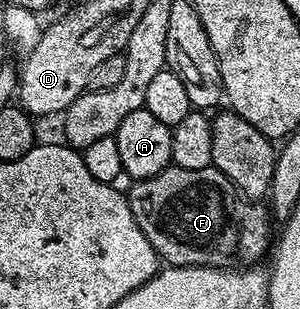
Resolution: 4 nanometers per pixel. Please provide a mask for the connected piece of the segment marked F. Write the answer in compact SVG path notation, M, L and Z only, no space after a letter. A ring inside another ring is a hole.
M172 164L159 174L154 174L152 178L140 178L132 181L130 185L131 191L128 189L125 197L129 204L129 208L133 212L133 220L137 220L137 228L141 228L145 240L149 240L149 244L167 266L221 266L224 268L247 268L252 264L258 263L255 261L266 252L267 245L269 245L270 242L272 245L273 234L271 238L271 222L273 223L273 218L269 213L268 207L260 204L258 201L243 197L243 195L239 193L239 189L237 189L220 170L216 170L212 165L194 170L193 168L181 168L180 166Z

